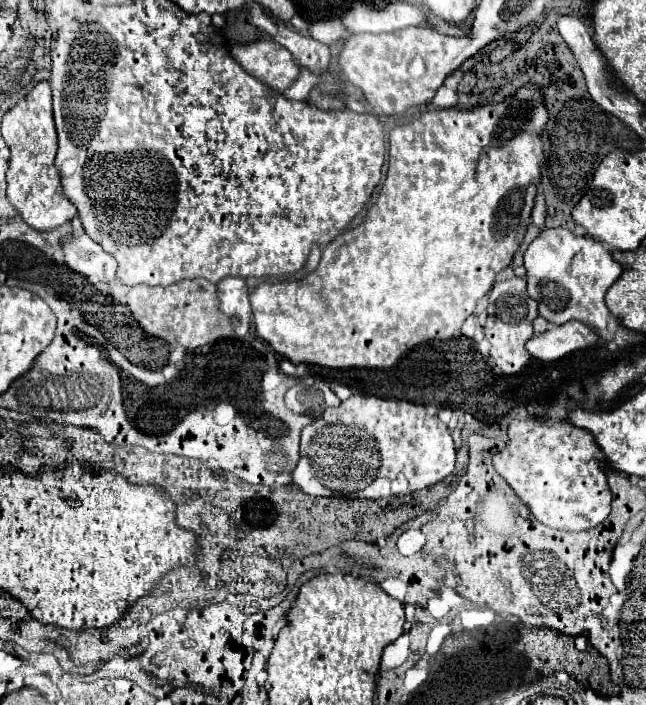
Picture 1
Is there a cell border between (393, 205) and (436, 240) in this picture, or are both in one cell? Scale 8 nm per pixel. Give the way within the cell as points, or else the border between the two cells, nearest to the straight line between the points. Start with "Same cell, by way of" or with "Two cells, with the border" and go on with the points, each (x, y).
Same cell, by way of (445, 241), (437, 243)

